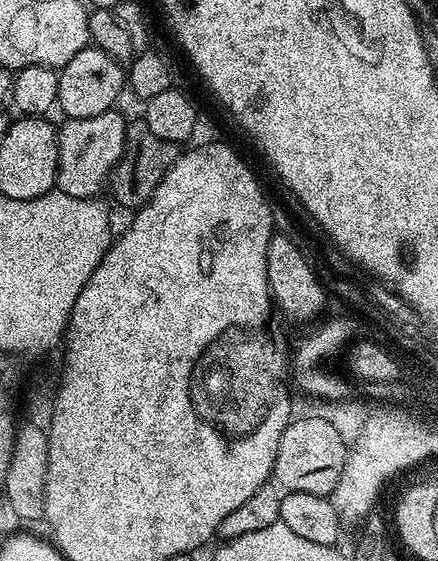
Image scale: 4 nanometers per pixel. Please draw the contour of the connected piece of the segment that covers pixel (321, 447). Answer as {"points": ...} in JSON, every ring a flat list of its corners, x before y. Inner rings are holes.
{"points":[[323,418,291,419,284,434,280,434,272,476,286,492,324,496,327,488,333,487,334,481,338,479,341,466,342,442,329,422]]}

